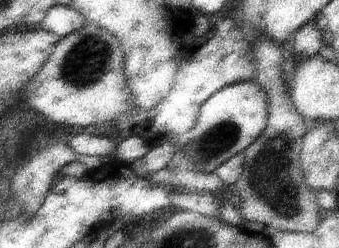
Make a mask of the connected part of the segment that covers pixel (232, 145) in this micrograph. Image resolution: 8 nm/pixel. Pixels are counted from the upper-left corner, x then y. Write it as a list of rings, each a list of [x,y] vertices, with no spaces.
[[[237,82],[231,86],[221,88],[215,92],[199,110],[199,116],[195,120],[195,126],[187,132],[187,148],[183,148],[185,162],[189,164],[189,170],[195,172],[215,172],[219,166],[223,166],[229,158],[237,156],[239,152],[245,152],[261,136],[261,132],[267,126],[269,120],[269,106],[267,96],[261,90],[261,84],[255,82]]]

